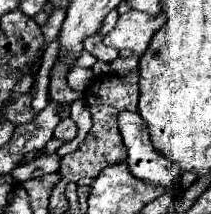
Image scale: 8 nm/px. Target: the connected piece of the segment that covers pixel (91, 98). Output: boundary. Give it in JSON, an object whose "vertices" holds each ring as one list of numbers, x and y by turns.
{"vertices":[[134,69,132,73,120,77,120,75,100,75,96,79,92,79,94,83,90,83,84,91,86,95,86,105,90,109,92,115,92,129,88,131,86,139,80,143,78,151,62,157,60,161,60,173,62,173,62,181,70,183,70,181,78,181,80,177,98,177,100,171,112,163,120,163,126,161,126,149,124,149,124,141,120,141,120,131,118,131,118,113,128,109,128,111,136,111,138,109,138,79,140,73,138,69]]}

